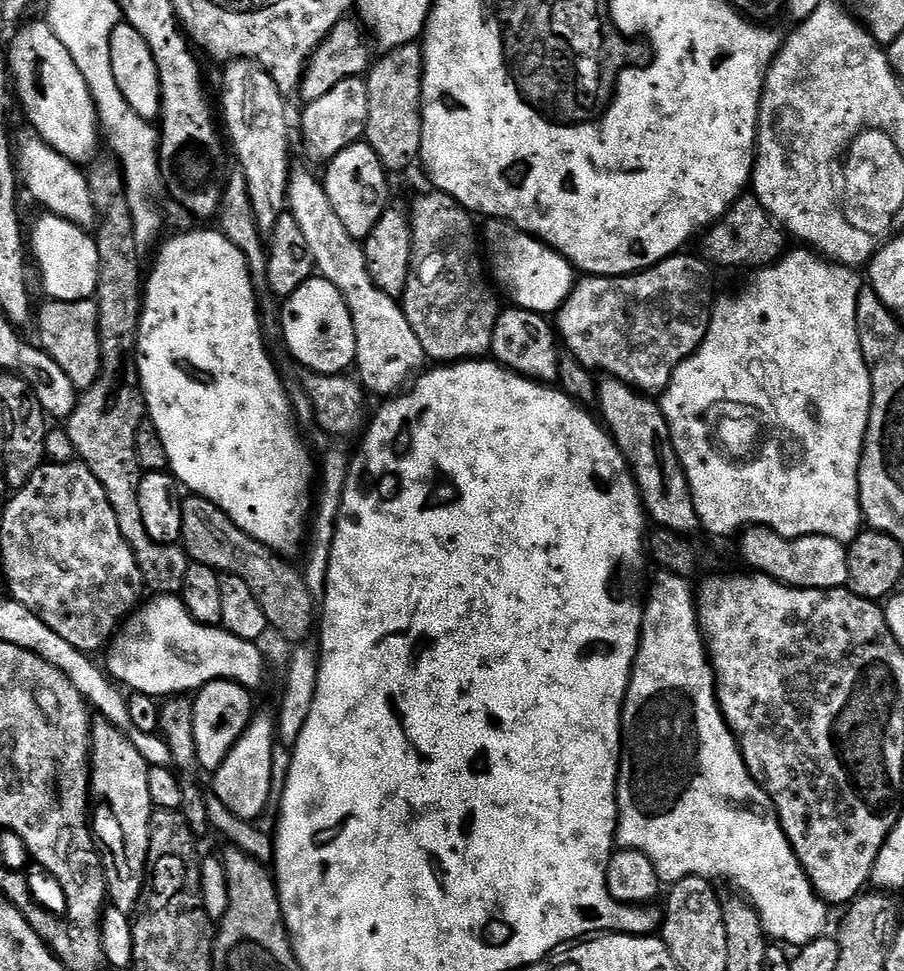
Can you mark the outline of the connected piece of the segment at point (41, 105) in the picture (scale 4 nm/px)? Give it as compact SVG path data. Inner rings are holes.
M43 19L28 24L12 40L12 45L6 49L11 79L14 81L14 90L20 94L20 100L28 111L28 120L33 124L35 133L45 140L52 148L58 150L67 160L81 166L87 165L97 155L96 140L101 139L97 125L95 102L92 101L90 90L82 71L78 70L70 50L58 40L58 36L50 25Z

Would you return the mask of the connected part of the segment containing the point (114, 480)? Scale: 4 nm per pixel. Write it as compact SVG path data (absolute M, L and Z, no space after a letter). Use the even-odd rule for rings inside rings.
M99 155L87 167L86 175L90 186L92 200L100 213L100 221L96 228L97 244L100 258L100 282L94 297L100 315L100 377L94 386L83 389L76 401L76 409L66 418L68 424L68 440L76 447L81 461L96 477L98 482L108 491L110 502L116 511L122 534L128 539L128 545L134 550L136 561L143 572L145 585L156 594L177 595L183 591L186 570L190 559L183 545L156 543L146 530L142 521L142 506L139 505L140 477L142 469L136 453L138 426L145 423L146 405L144 389L140 387L140 369L138 367L138 345L142 327L142 261L136 254L136 238L134 238L133 218L128 206L123 169L115 155Z

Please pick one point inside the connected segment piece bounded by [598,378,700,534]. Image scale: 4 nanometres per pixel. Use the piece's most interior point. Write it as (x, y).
(637, 424)

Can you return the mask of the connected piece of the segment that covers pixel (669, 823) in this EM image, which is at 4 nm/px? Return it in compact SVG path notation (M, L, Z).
M664 574L664 577L653 588L651 585L650 595L646 600L644 631L640 635L640 653L636 656L635 667L632 668L632 684L628 687L628 699L625 705L625 713L630 715L630 720L632 716L634 722L632 726L632 758L634 760L634 784L640 808L625 807L623 809L620 823L617 825L617 845L621 849L634 848L646 853L655 863L655 870L660 876L661 883L664 884L682 881L688 876L705 878L721 876L722 879L729 880L738 891L748 895L747 903L759 913L761 923L773 941L783 942L785 945L796 944L795 946L812 943L829 931L827 930L829 905L817 895L816 889L813 888L812 880L804 868L804 863L800 861L800 855L793 848L787 833L784 832L783 825L780 824L780 817L772 796L752 775L750 767L744 759L744 752L739 745L739 740L732 731L727 717L723 714L719 689L716 686L715 667L710 661L710 649L700 625L698 596L694 588L691 588L684 579L685 577L680 574Z

